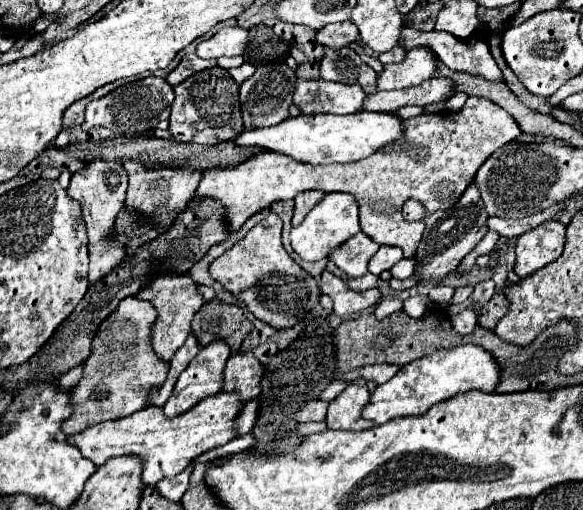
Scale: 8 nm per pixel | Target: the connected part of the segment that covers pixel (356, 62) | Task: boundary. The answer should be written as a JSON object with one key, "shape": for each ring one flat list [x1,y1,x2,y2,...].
{"shape":[[326,47,326,55,320,63,320,79,350,85,358,83,366,93,374,93,378,87,376,71,366,65,350,47,344,47,340,51]]}

